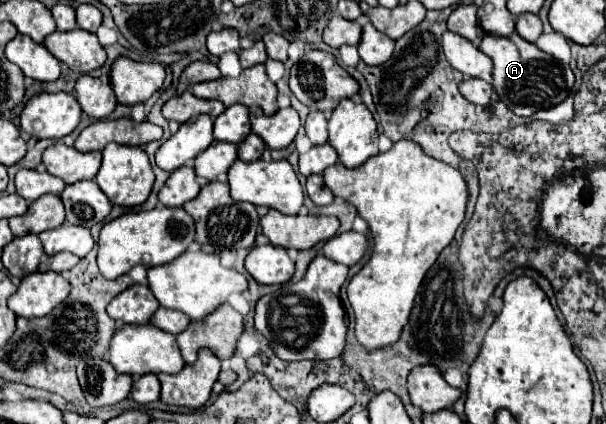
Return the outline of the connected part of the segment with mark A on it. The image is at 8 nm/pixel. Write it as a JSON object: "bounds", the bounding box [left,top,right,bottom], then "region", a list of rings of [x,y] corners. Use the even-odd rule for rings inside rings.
{"bounds":[479,32,575,118],"region":[[[515,32],[507,38],[485,34],[479,50],[493,60],[493,88],[499,94],[499,100],[517,116],[529,118],[541,108],[561,104],[575,84],[575,76],[569,64],[555,60],[551,54],[539,50],[535,44],[519,38]]]}

